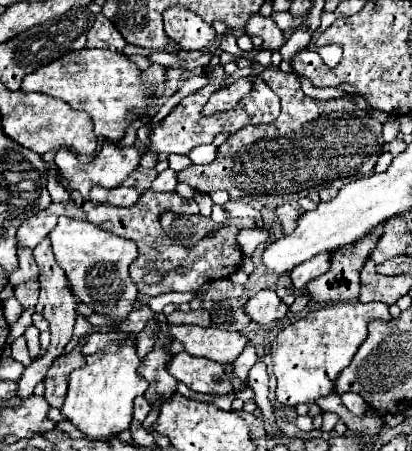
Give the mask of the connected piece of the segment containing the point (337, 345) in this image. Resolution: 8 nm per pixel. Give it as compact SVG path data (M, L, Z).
M332 303L284 327L270 349L274 375L278 379L276 401L284 407L296 407L332 395L336 391L336 377L350 365L356 349L368 335L368 323L374 319L392 319L386 303Z

